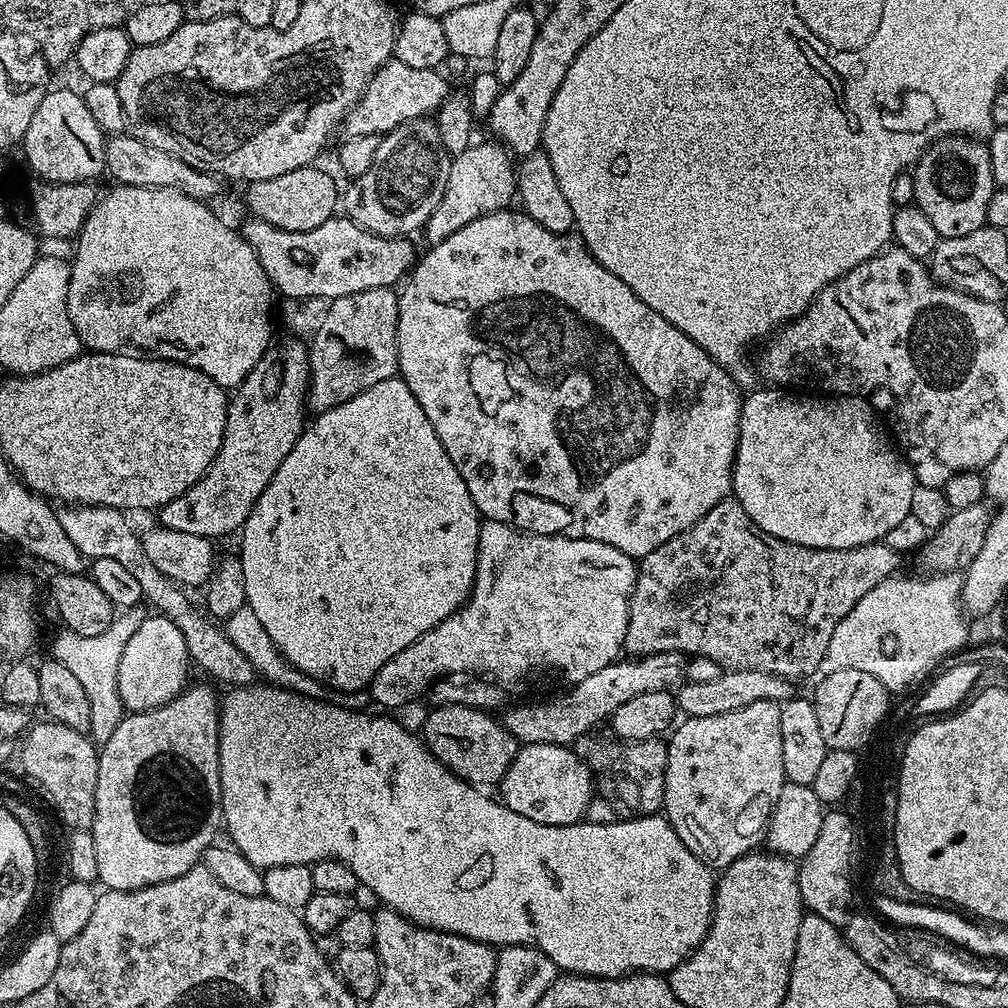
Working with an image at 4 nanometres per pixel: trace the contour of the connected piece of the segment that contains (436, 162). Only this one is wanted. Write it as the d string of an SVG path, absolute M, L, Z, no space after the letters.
M419 116L416 120L402 122L394 130L385 132L380 137L378 154L374 154L374 162L370 162L370 170L366 174L355 177L348 189L342 192L342 212L359 228L370 230L379 236L407 237L408 232L423 229L428 223L430 214L434 214L434 206L442 202L442 194L446 194L446 178L450 178L452 156L442 142L442 134L438 130L435 119Z

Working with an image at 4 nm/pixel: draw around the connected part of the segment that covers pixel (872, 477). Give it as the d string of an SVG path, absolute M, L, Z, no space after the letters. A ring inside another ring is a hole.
M780 386L763 387L743 397L740 406L740 441L736 447L736 465L732 468L734 499L742 506L742 510L746 510L746 514L750 514L750 518L759 528L766 530L766 534L774 534L774 538L791 544L801 544L811 548L853 548L883 541L884 536L890 534L893 526L898 526L902 518L911 515L911 498L917 486L916 476L912 472L912 467L908 465L908 461L897 451L893 441L886 435L885 429L879 423L876 425L872 421L874 413L872 405L867 400L863 400L860 396L835 394L791 396L788 393L791 391Z

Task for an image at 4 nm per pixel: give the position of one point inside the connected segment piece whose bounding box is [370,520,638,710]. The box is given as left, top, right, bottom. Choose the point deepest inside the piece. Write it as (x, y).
(554, 604)

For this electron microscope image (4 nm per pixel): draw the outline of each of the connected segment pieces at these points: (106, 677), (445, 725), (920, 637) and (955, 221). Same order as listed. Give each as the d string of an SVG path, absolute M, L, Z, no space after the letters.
M137 606L121 611L116 619L110 622L110 627L102 630L102 634L94 634L94 638L60 630L52 640L51 659L62 662L62 666L66 666L78 677L78 682L82 682L83 688L86 689L86 698L90 698L91 720L87 735L97 746L103 746L108 741L110 734L118 730L126 715L124 703L118 694L118 666L122 662L126 642L134 638L138 626L142 626L146 618L146 612L142 609L143 607Z
M436 706L424 720L422 739L429 750L442 761L444 766L457 776L477 786L499 785L510 762L514 762L518 741L504 729L495 715L478 708L459 706Z
M932 574L929 575L927 578L920 578L924 580L896 580L897 578L889 578L884 581L882 581L881 584L878 586L874 586L874 590L870 590L870 594L866 594L862 597L861 600L858 601L858 603L855 604L855 606L852 607L850 610L850 614L846 614L846 618L842 618L842 622L838 622L838 626L834 630L834 634L830 634L830 644L826 646L826 654L822 658L822 662L819 666L819 671L821 673L827 674L830 672L837 672L838 670L863 670L865 674L874 674L874 678L878 678L878 682L882 682L882 686L885 690L889 692L889 694L896 694L896 692L904 692L907 690L908 687L911 686L911 684L920 684L923 685L925 681L929 679L941 667L942 661L951 656L953 653L959 652L961 649L965 647L966 642L964 642L964 639L968 636L968 628L966 625L964 625L964 619L966 619L965 613L962 611L962 605L960 603L960 585L962 583L961 577L956 574Z
M942 136L933 140L928 149L920 155L911 169L914 178L914 204L926 218L930 218L930 226L937 237L961 236L970 234L970 230L978 230L986 224L986 206L990 206L990 194L994 194L997 185L991 173L990 150L983 139L971 136Z

